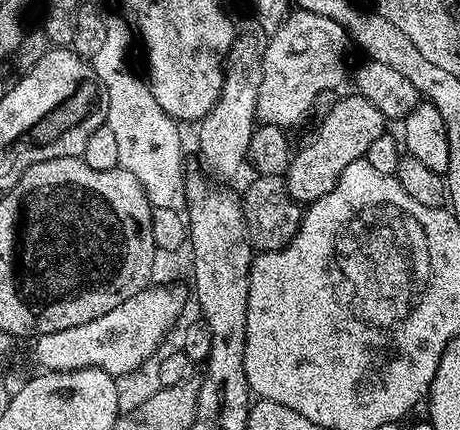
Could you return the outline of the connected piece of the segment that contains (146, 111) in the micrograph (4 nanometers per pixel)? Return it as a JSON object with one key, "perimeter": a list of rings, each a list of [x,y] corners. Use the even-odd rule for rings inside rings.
{"perimeter":[[[124,23],[113,24],[106,33],[104,47],[90,61],[108,95],[106,124],[119,143],[119,168],[136,176],[154,209],[163,207],[181,212],[186,206],[186,166],[182,159],[181,126],[157,103],[140,69],[138,73],[130,58],[134,33],[129,24]]]}

